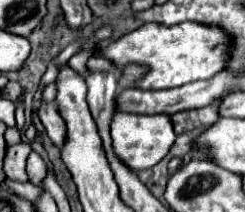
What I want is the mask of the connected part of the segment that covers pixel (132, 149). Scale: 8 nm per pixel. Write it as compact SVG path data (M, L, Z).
M116 112L112 118L112 126L110 126L110 134L112 134L112 142L114 142L114 152L116 156L130 166L134 172L152 168L154 164L158 164L170 150L170 146L176 140L172 122L168 114L154 114L154 116L144 116L144 114L120 114Z

